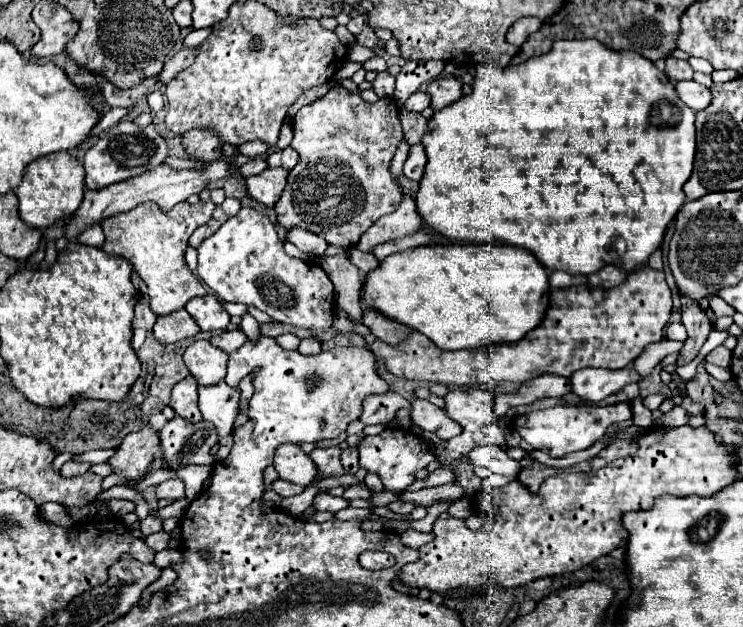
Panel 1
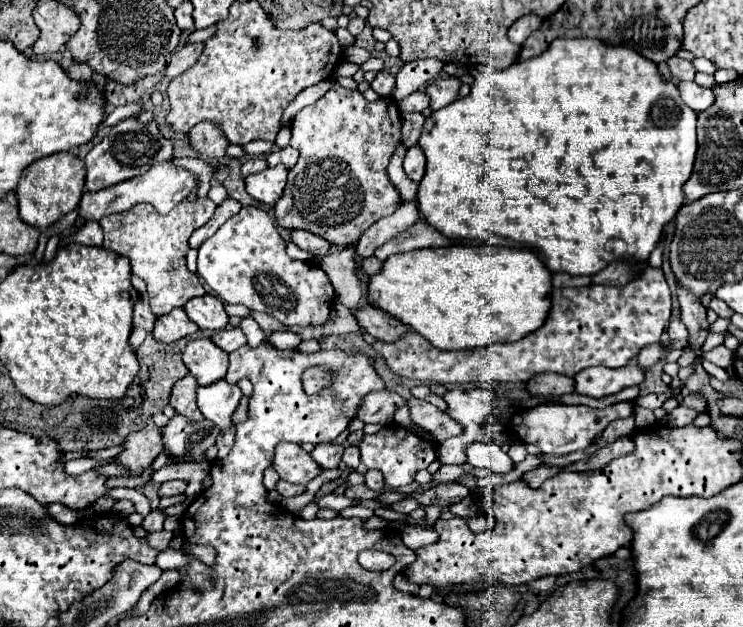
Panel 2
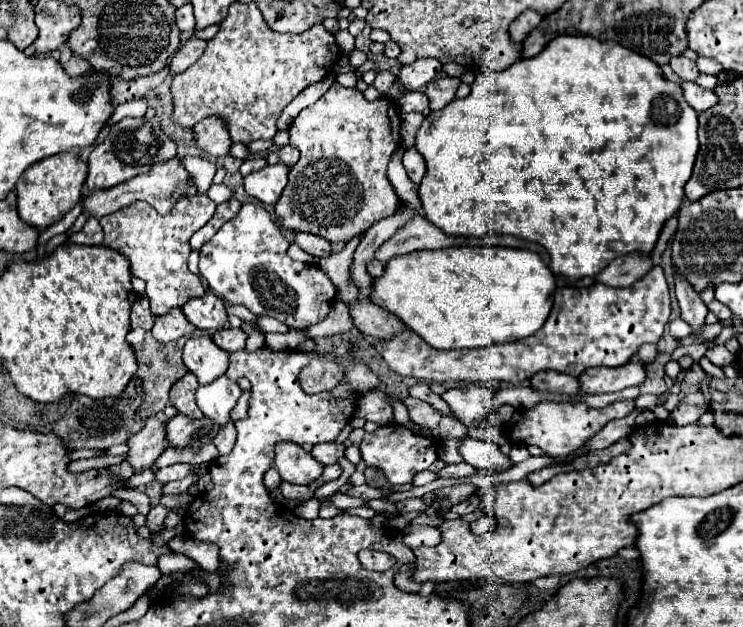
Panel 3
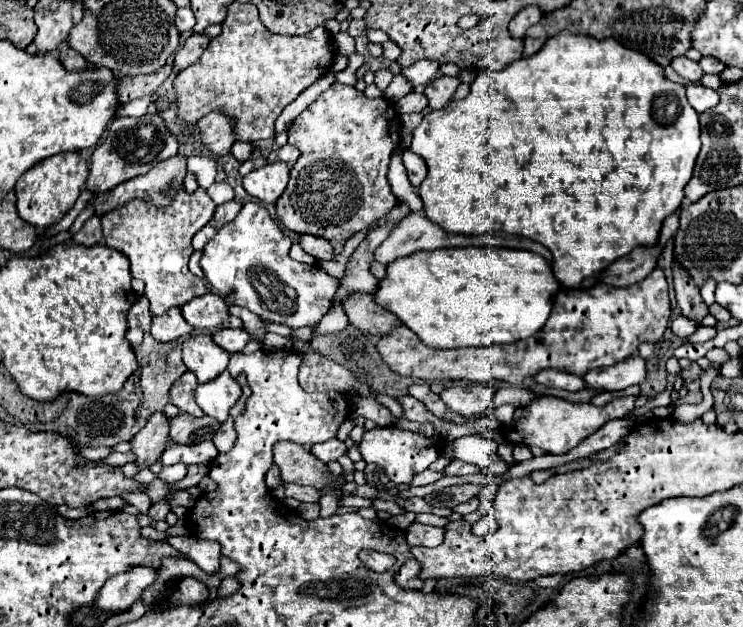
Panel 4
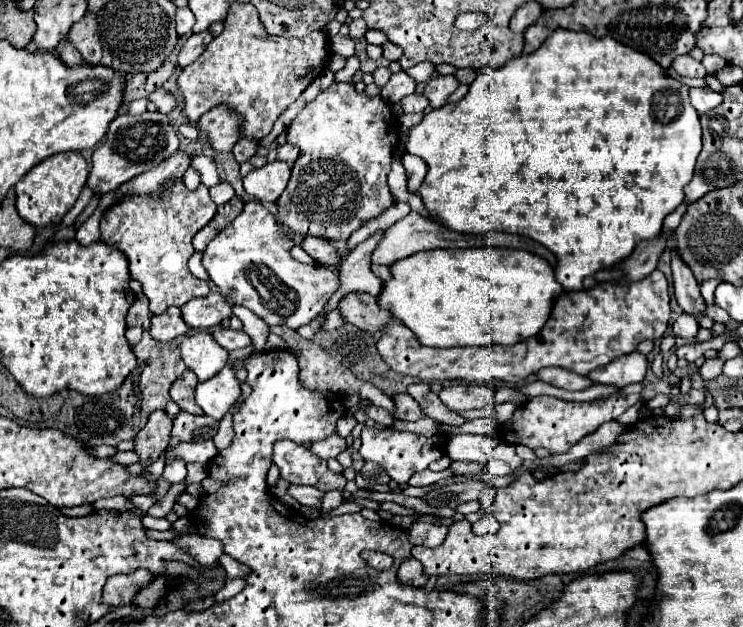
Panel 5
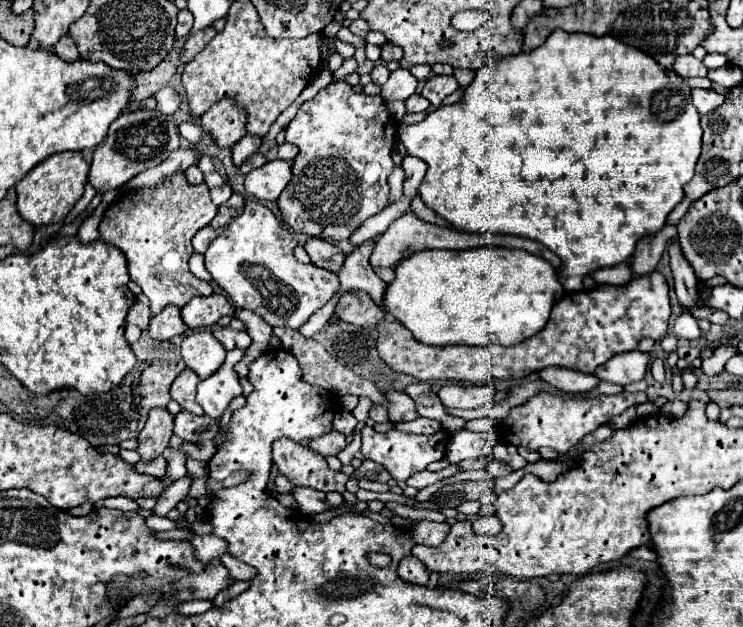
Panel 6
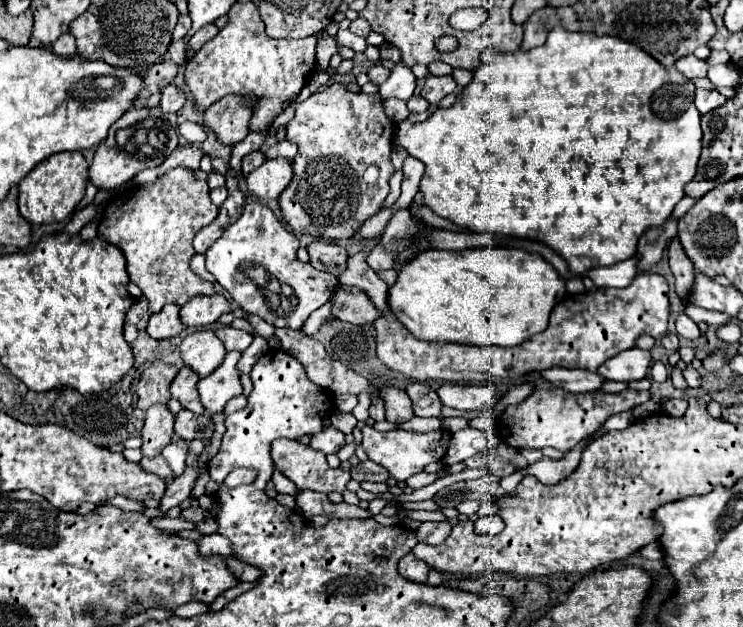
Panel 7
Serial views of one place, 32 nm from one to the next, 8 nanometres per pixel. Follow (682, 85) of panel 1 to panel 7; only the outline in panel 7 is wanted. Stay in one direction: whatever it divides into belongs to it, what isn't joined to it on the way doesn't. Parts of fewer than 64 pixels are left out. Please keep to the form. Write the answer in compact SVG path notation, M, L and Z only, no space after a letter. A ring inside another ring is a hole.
M704 88L696 90L696 108L700 114L706 114L722 104L726 104L726 98L718 90L704 90Z

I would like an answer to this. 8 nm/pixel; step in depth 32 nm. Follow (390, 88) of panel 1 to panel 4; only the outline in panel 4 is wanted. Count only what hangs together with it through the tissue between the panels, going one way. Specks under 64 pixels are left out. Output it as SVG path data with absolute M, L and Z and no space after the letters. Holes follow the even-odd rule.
M382 68L382 70L376 70L376 72L374 72L374 84L376 84L380 90L384 90L390 82L392 82L392 72L390 72L388 68Z

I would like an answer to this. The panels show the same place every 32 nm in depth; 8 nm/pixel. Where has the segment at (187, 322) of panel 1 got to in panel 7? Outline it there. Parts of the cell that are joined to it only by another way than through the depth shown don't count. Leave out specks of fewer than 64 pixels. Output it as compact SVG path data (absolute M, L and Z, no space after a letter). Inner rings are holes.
M166 304L158 314L150 316L146 332L156 340L164 340L180 334L184 330L184 324L180 320L178 310L180 310L178 304Z

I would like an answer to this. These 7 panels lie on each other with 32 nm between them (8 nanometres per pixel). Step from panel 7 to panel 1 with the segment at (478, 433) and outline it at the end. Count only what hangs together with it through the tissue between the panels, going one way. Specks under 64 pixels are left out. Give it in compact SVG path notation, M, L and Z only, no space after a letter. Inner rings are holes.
M494 444L474 446L468 452L468 458L474 466L484 466L490 472L500 474L500 476L516 476L518 474L516 460L510 460L510 456L506 456L506 452Z

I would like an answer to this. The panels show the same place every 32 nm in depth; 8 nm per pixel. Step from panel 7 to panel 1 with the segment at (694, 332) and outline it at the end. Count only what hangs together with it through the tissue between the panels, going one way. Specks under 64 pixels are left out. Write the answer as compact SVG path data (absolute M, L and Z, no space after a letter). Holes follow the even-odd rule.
M672 322L668 328L666 328L666 336L670 340L686 340L686 328L682 326L682 322Z

